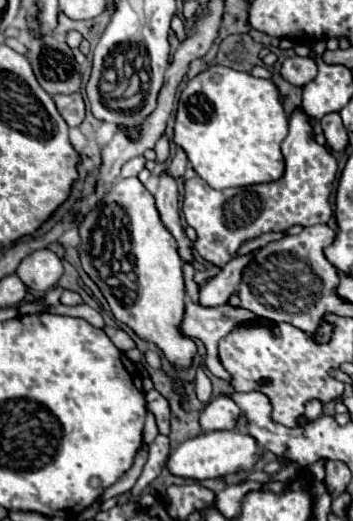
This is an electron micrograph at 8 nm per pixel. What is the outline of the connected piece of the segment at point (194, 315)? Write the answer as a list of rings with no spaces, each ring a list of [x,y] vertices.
[[[190,298],[186,300],[186,314],[182,322],[182,332],[190,338],[198,338],[208,348],[208,370],[224,380],[230,380],[230,374],[222,368],[218,360],[218,342],[224,338],[236,324],[244,324],[248,316],[256,316],[246,308],[228,308],[228,302],[216,308],[196,306]]]

